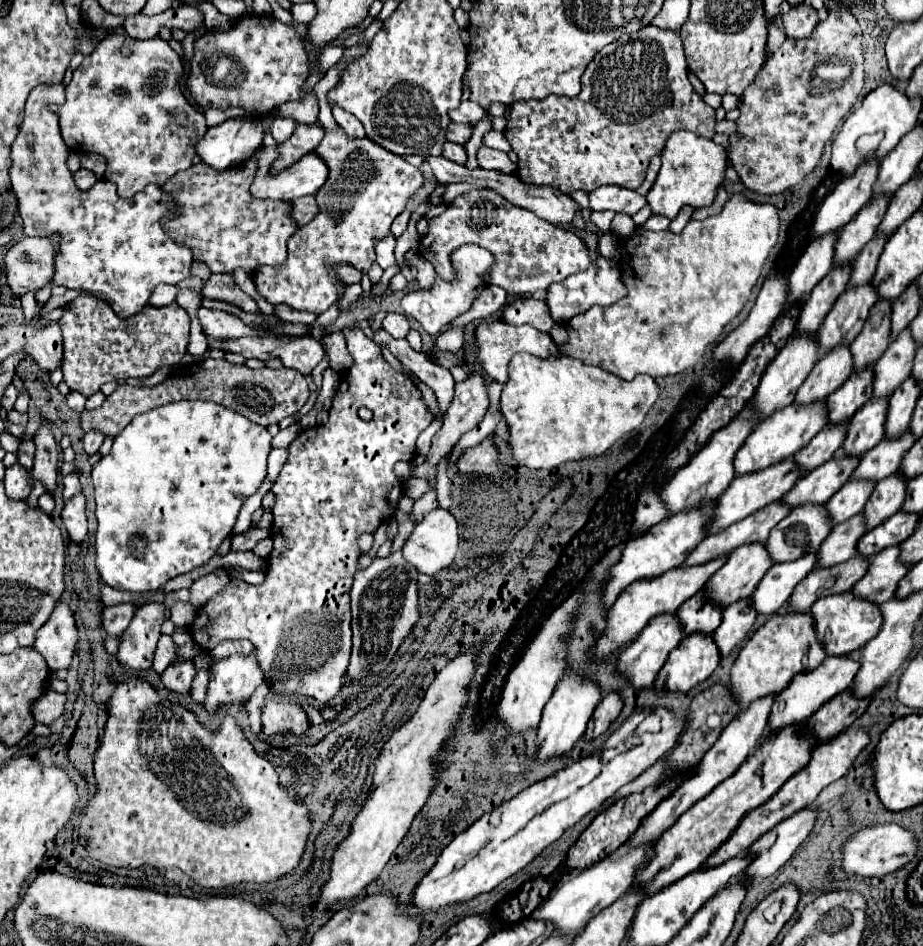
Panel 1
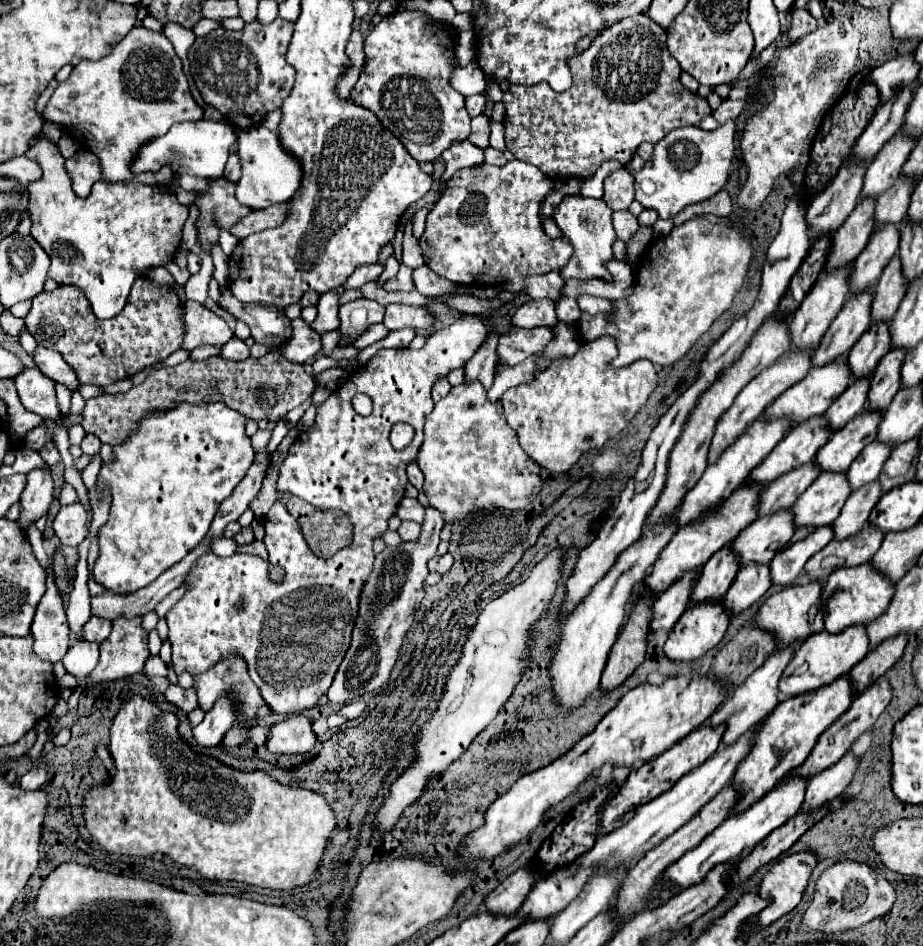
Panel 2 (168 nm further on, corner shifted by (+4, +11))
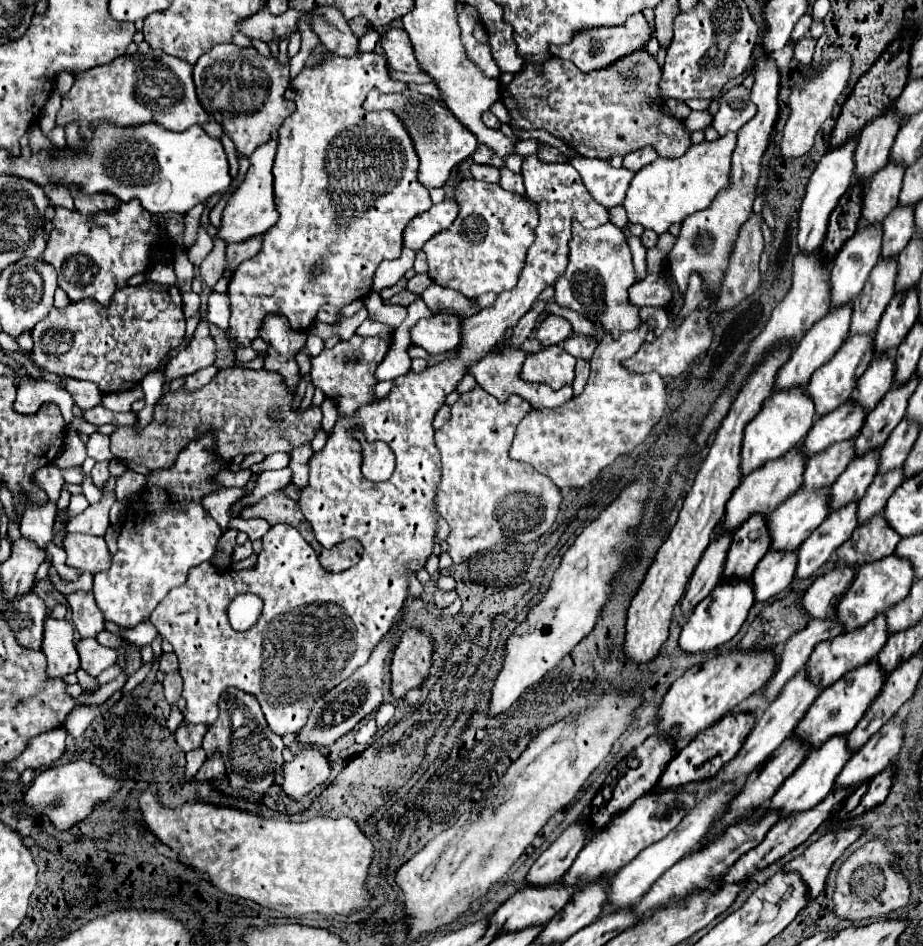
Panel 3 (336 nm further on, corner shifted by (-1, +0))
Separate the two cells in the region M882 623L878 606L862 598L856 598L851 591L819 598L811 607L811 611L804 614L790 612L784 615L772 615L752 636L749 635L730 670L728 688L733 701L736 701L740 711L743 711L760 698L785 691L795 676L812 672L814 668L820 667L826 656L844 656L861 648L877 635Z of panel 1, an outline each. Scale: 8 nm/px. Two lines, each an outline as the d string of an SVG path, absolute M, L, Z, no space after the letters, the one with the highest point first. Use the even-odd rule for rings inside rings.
M851 591L817 599L810 613L817 641L825 649L826 656L844 656L861 648L877 635L883 623L878 606L856 598Z
M810 612L772 615L752 636L749 635L731 668L729 691L740 711L749 708L756 700L774 696L785 688L795 676L812 672L825 660L825 649L817 641Z

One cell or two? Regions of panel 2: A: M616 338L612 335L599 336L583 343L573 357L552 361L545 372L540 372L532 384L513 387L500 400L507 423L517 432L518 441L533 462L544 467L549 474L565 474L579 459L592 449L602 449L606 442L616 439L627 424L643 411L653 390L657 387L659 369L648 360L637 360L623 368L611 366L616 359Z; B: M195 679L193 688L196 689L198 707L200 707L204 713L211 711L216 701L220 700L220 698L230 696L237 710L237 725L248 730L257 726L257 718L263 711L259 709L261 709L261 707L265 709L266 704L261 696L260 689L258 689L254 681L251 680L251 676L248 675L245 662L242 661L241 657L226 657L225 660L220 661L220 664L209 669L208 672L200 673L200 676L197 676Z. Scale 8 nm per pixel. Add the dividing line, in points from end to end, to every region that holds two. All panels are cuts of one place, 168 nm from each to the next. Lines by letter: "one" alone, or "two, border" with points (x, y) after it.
A: one
B: one

